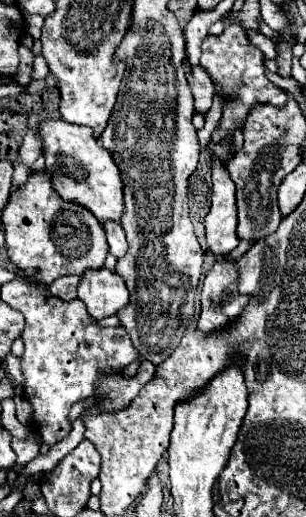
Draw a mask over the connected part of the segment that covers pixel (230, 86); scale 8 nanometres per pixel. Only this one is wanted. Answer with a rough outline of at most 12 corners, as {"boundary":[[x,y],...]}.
{"boundary":[[238,25],[202,41],[200,67],[226,99],[212,143],[244,129],[256,103],[288,95]]}

